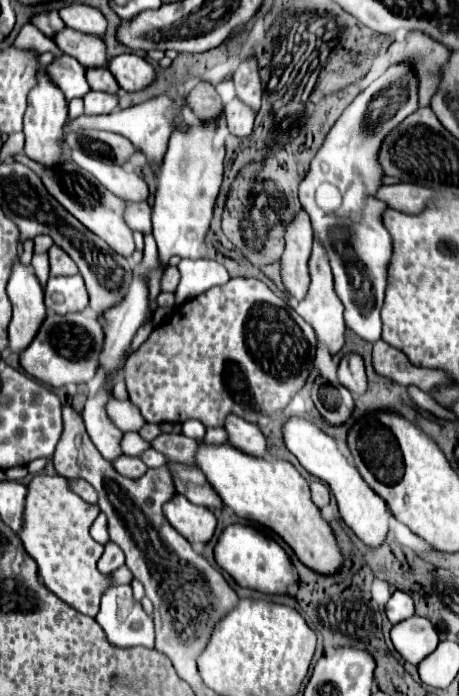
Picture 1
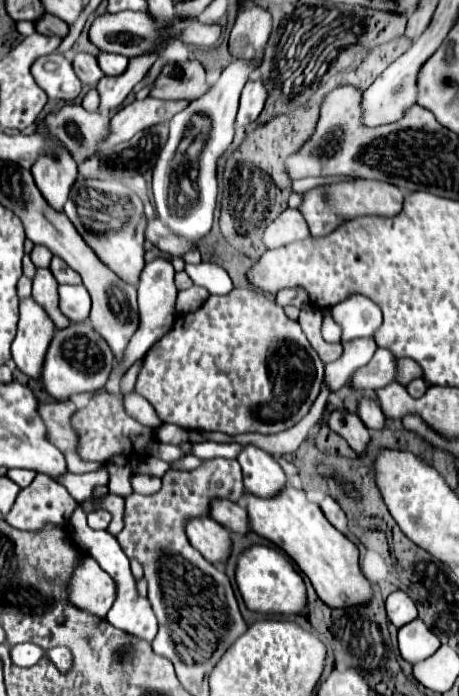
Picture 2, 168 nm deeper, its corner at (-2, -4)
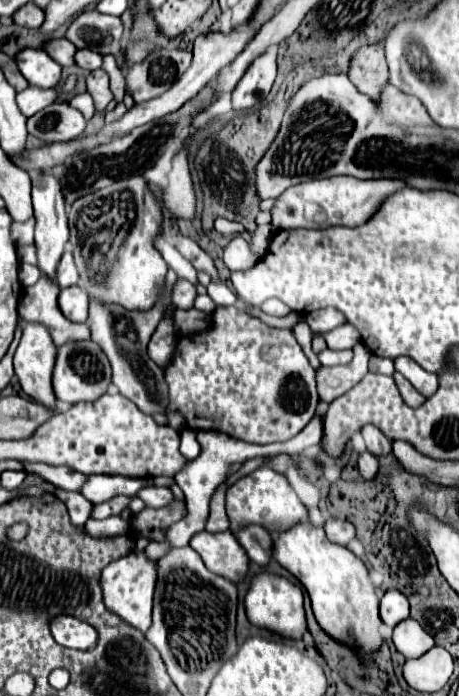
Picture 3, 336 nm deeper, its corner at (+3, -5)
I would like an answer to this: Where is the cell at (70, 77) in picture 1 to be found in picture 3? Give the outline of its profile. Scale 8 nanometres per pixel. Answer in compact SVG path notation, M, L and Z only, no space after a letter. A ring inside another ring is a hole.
M25 47L15 55L19 71L33 87L57 87L61 81L61 65L57 65L43 49Z

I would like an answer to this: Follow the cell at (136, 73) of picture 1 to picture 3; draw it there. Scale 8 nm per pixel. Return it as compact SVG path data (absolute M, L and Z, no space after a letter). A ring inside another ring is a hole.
M77 49L75 53L75 65L81 67L81 69L87 69L87 71L93 71L93 69L99 69L101 67L101 55L91 51L91 49Z

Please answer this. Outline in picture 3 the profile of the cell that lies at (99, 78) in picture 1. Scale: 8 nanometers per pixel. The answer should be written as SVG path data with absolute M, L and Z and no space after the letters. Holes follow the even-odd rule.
M49 39L47 43L43 43L43 51L49 53L51 59L55 59L59 65L63 67L71 67L75 65L73 61L73 53L77 51L75 45L67 39Z

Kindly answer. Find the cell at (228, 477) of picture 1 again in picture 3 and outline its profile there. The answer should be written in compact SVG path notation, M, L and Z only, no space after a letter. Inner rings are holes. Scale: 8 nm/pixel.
M309 521L279 533L279 537L275 537L273 557L307 589L315 619L331 639L341 641L341 645L357 653L375 653L381 647L379 597L359 557L341 545L333 545L325 537L325 531L313 527Z

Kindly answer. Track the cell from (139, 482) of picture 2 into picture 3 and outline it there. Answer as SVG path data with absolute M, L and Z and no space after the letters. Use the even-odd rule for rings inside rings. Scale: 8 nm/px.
M143 487L139 493L137 493L139 499L145 501L147 507L153 507L153 509L161 509L161 507L167 507L175 495L171 489L167 487Z

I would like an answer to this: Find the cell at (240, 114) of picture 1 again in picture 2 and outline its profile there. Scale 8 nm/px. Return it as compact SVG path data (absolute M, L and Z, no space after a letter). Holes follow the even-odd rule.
M258 78L246 82L242 96L240 96L240 110L236 116L236 126L252 124L260 116L264 102L266 102L266 90L264 90L262 82Z

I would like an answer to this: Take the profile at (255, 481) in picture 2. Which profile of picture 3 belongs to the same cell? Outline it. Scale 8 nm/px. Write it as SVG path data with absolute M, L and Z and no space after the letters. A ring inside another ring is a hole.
M257 469L247 477L241 477L233 487L227 489L227 517L229 517L229 531L239 531L247 525L261 525L267 531L281 533L291 529L293 525L307 521L307 507L299 501L297 493L285 479L271 469Z

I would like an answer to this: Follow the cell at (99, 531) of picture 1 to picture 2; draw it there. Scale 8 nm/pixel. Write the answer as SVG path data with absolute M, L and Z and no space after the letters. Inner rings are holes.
M96 510L96 512L88 514L88 526L94 530L106 530L110 520L112 520L112 516L106 510Z

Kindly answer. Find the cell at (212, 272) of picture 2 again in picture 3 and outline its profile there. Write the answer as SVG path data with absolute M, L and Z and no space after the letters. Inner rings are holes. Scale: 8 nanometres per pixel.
M221 281L221 283L211 283L209 289L207 289L209 297L215 301L217 307L231 307L231 305L237 305L237 297L235 293Z

